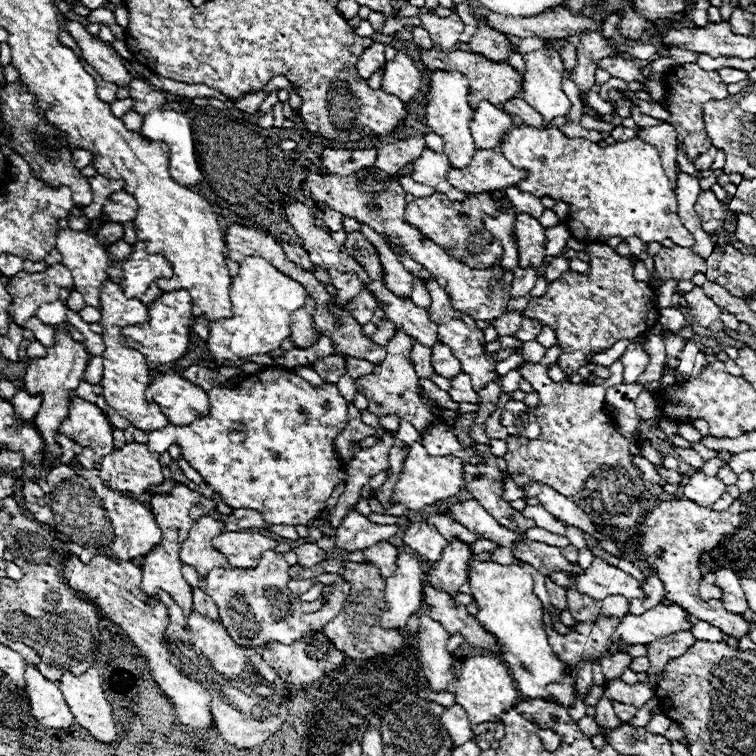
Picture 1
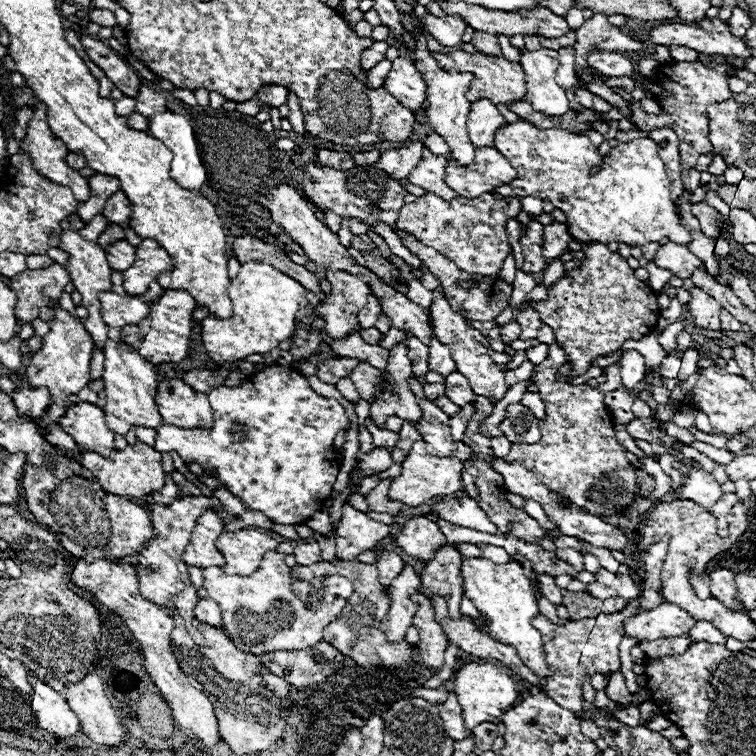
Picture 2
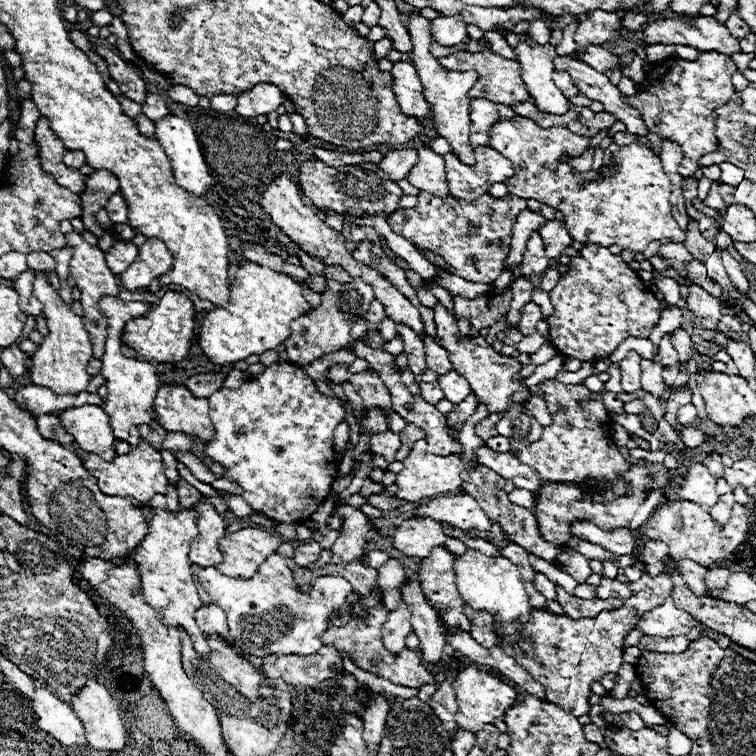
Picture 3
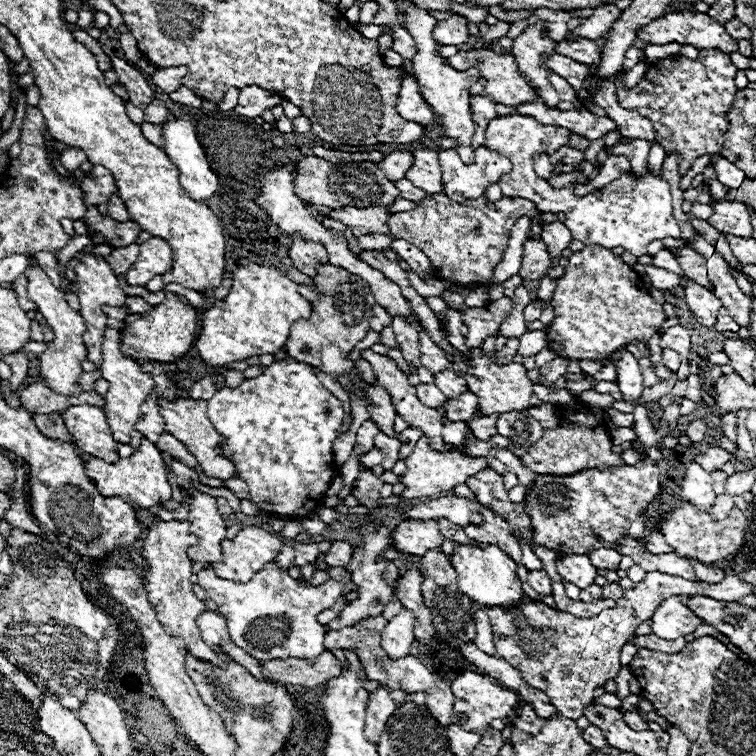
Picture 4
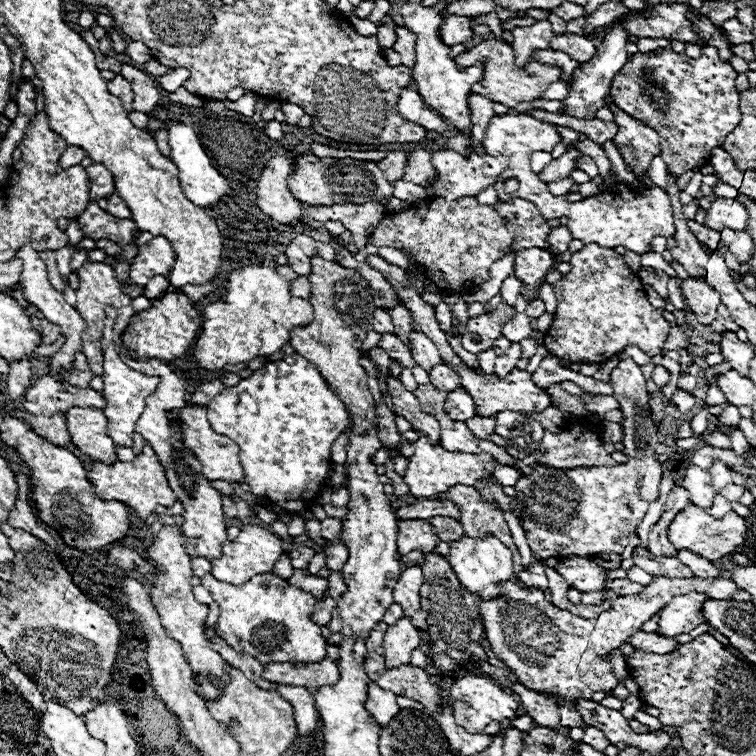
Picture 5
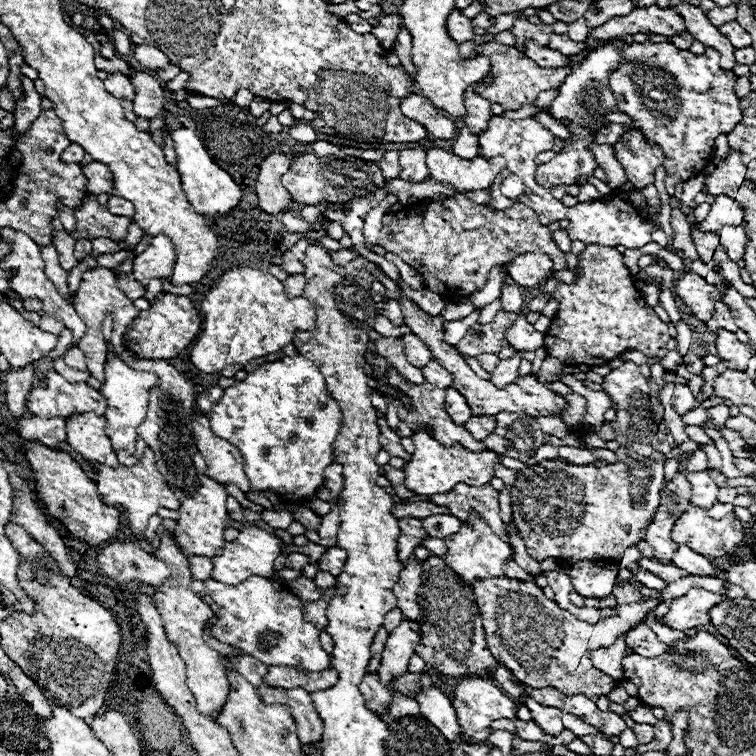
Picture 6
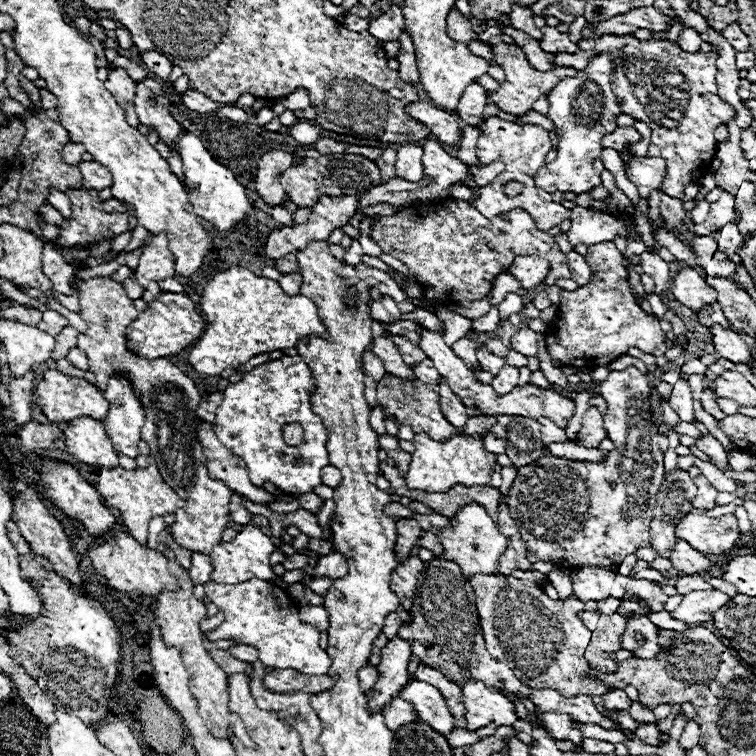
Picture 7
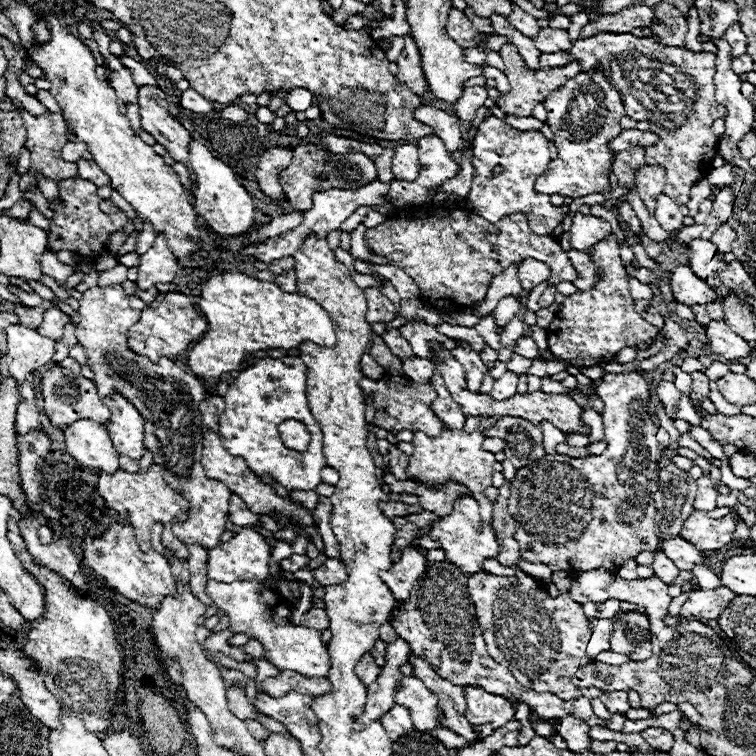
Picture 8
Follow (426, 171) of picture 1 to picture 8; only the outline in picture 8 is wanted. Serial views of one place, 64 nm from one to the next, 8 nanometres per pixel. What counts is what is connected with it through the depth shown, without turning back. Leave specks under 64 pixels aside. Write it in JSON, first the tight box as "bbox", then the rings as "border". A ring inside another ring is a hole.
{"bbox":[392,144,420,180],"border":[[[402,144],[394,148],[392,172],[398,180],[416,180],[420,174],[420,160],[418,160],[418,146]]]}

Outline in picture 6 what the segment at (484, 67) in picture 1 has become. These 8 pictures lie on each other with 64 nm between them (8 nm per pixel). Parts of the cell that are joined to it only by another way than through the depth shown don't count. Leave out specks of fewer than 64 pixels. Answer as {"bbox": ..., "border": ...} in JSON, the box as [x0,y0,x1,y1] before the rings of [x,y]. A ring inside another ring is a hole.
{"bbox":[474,42,572,110],"border":[[[498,42],[478,44],[474,56],[486,56],[490,60],[490,76],[492,76],[490,84],[484,82],[476,84],[476,92],[486,100],[498,102],[506,110],[518,110],[524,104],[532,104],[542,90],[556,88],[568,76],[568,72],[572,72],[572,68],[540,68],[536,62],[532,62],[522,52],[518,52],[514,46]]]}

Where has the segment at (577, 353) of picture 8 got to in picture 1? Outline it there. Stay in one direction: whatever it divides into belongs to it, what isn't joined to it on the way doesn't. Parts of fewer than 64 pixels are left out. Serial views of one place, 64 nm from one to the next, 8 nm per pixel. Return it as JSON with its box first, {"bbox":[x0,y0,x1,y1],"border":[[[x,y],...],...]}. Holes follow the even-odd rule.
{"bbox":[524,242,658,374],"border":[[[600,242],[588,246],[588,254],[590,276],[568,270],[546,286],[544,296],[532,298],[524,308],[524,316],[534,318],[556,332],[558,346],[562,348],[556,364],[566,374],[586,366],[586,356],[590,352],[606,350],[624,338],[636,338],[658,322],[656,294],[648,282],[634,280],[634,266],[626,256],[616,254],[610,246]]]}

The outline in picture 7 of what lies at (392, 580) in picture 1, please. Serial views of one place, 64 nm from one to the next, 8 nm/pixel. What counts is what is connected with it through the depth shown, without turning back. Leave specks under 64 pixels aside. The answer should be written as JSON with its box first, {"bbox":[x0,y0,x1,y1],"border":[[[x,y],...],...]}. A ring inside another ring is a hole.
{"bbox":[368,636,412,712],"border":[[[400,636],[388,640],[386,648],[382,650],[382,662],[378,666],[380,678],[376,682],[376,688],[368,696],[370,710],[380,712],[390,702],[390,698],[404,688],[406,680],[410,678],[408,674],[410,658],[412,658],[412,650],[408,640]]]}

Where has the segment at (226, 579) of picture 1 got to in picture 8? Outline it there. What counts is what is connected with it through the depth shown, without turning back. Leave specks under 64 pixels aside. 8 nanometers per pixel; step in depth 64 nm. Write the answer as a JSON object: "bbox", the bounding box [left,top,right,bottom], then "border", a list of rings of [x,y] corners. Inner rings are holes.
{"bbox":[206,580,330,676],"border":[[[208,580],[206,594],[228,616],[230,620],[228,630],[234,634],[246,634],[250,640],[258,640],[264,646],[264,656],[270,664],[278,666],[280,670],[294,670],[294,672],[298,672],[298,666],[302,672],[302,664],[304,664],[306,676],[328,674],[328,668],[330,668],[328,650],[320,642],[320,630],[294,626],[292,608],[276,590],[264,588],[258,580],[240,580],[232,584]]]}

